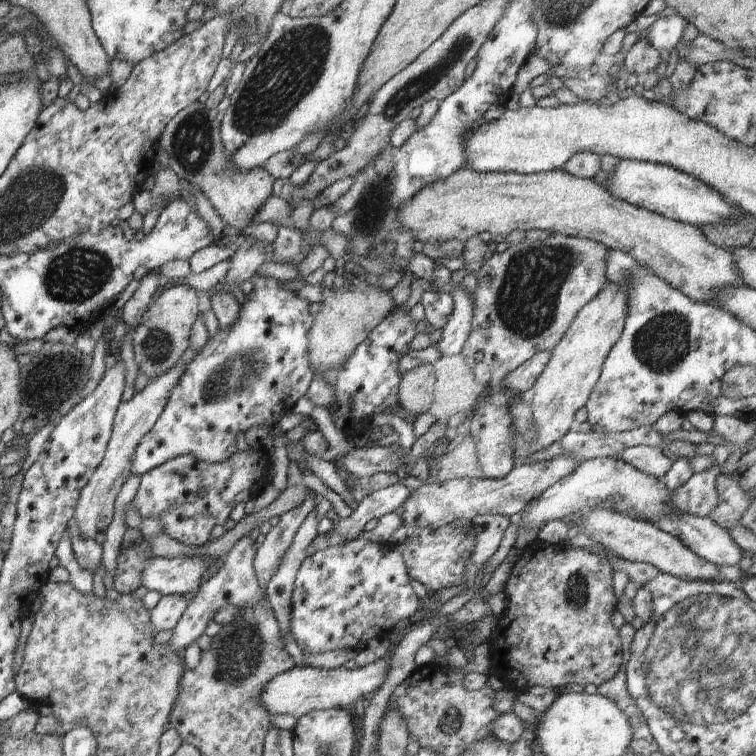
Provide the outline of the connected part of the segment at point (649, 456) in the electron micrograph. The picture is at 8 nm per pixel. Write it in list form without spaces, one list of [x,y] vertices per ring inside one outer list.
[[[636,446],[626,448],[620,454],[612,454],[611,459],[622,460],[638,468],[640,472],[650,474],[661,480],[670,468],[672,468],[673,461],[666,457],[659,448],[648,446]]]

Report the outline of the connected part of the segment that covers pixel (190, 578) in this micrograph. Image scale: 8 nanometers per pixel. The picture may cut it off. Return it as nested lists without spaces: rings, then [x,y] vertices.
[[[200,556],[172,559],[153,557],[142,570],[140,584],[148,591],[160,595],[182,595],[196,592],[204,581],[206,572],[214,566],[212,558]]]

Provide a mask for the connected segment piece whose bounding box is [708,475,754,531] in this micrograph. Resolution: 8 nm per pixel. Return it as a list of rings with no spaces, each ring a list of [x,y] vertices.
[[[718,476],[715,481],[718,506],[708,514],[710,520],[722,529],[732,530],[740,525],[740,518],[754,500],[751,490],[742,488],[742,479],[734,480],[730,476]]]

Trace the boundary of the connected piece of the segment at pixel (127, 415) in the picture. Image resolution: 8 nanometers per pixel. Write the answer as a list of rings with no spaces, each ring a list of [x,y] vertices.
[[[188,363],[176,364],[165,374],[150,380],[146,388],[142,392],[136,393],[129,402],[121,402],[118,406],[112,436],[110,442],[108,442],[104,459],[81,491],[72,520],[84,538],[94,540],[98,534],[109,528],[113,520],[115,500],[130,475],[134,450],[136,450],[136,446],[138,446],[144,434],[148,434],[152,430],[156,420],[162,415],[172,390],[176,387],[177,382],[180,382],[186,368],[188,368]]]

